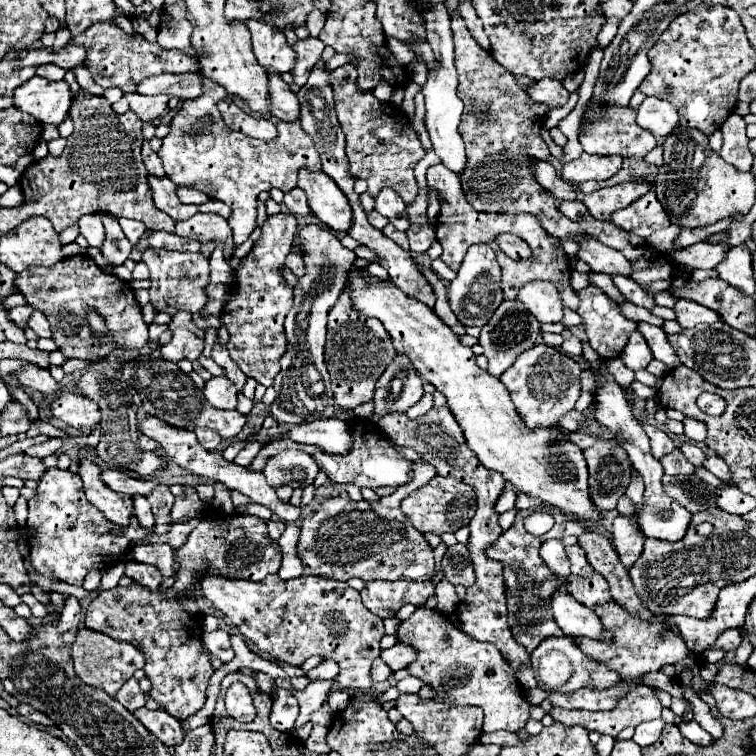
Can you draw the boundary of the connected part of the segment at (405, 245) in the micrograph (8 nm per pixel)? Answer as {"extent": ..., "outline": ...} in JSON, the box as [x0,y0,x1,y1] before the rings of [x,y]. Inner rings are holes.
{"extent":[383,224,409,250],"outline":[[[387,224],[387,226],[383,228],[383,232],[385,232],[385,236],[389,236],[393,242],[397,242],[403,250],[409,250],[409,242],[407,242],[407,234],[405,234],[405,232],[399,232],[397,228],[393,228],[393,224]]]}

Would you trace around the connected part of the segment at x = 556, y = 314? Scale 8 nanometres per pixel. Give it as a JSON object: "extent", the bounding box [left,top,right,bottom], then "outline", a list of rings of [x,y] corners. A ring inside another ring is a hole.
{"extent":[517,280,563,322],"outline":[[[545,280],[523,284],[517,292],[517,300],[521,300],[539,322],[561,322],[563,318],[561,294],[553,284]]]}

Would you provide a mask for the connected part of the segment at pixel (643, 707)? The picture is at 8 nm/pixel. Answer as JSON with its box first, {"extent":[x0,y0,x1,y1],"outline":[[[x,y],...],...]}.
{"extent":[549,684,663,738],"outline":[[[641,684],[641,686],[633,688],[633,692],[627,692],[627,694],[621,698],[621,702],[619,702],[613,710],[609,710],[609,712],[565,710],[565,708],[553,706],[549,714],[555,722],[561,722],[561,724],[565,724],[565,726],[575,726],[575,724],[577,724],[577,726],[583,726],[583,728],[587,728],[587,730],[597,730],[597,732],[601,732],[601,734],[609,734],[609,736],[615,738],[623,728],[629,728],[629,726],[635,728],[635,726],[639,726],[641,722],[659,718],[659,716],[661,716],[661,710],[663,710],[663,706],[661,706],[659,698],[655,696],[655,690],[653,690],[653,688],[647,688],[645,684]]]}

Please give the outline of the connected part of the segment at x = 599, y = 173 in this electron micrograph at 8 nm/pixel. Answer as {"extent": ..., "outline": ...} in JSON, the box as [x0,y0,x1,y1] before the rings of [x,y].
{"extent":[561,152,621,186],"outline":[[[583,152],[577,160],[563,166],[561,178],[575,186],[587,180],[607,180],[621,170],[621,164],[621,156],[591,156]]]}

